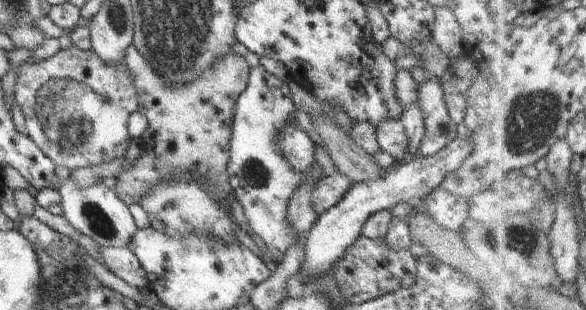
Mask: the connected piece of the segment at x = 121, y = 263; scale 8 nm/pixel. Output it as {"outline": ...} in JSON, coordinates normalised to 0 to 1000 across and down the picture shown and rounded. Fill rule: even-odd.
{"outline":[[[172,797],[171,819],[179,839],[181,865],[212,910],[237,932],[253,923],[254,903],[249,874],[222,803],[215,797]]]}

